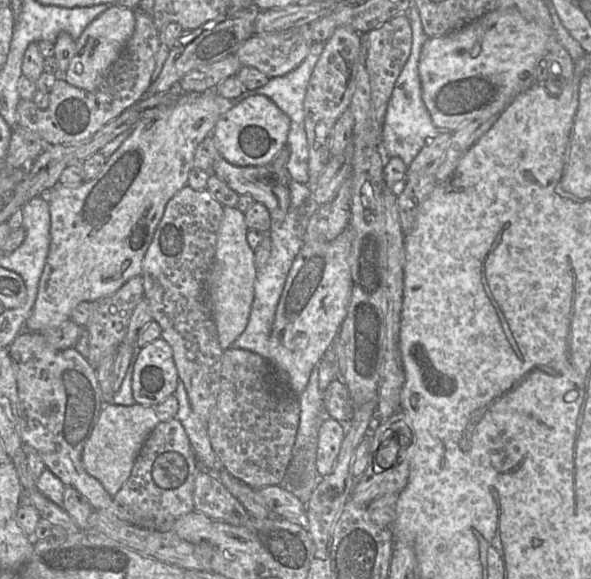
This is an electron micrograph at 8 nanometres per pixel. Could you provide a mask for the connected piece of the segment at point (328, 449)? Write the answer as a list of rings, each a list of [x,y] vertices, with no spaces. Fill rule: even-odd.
[[[331,417],[320,424],[317,437],[316,467],[321,477],[330,474],[345,438],[345,428]]]

